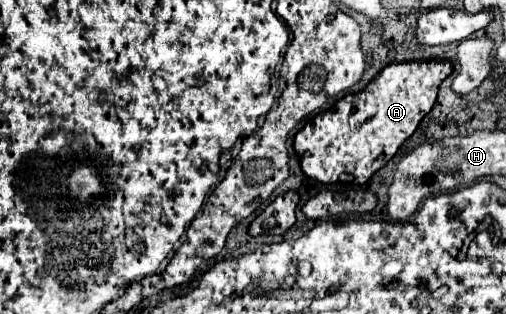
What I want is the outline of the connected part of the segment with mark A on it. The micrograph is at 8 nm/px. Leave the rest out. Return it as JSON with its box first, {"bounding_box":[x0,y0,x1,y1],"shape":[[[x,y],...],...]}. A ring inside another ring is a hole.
{"bounding_box":[293,60,453,184],"shape":[[[445,60],[393,62],[385,66],[365,90],[343,96],[333,108],[315,116],[297,132],[293,146],[301,160],[301,170],[323,184],[337,182],[343,172],[353,174],[355,184],[365,184],[415,132],[423,116],[433,108],[439,84],[451,72],[453,64]]]}

